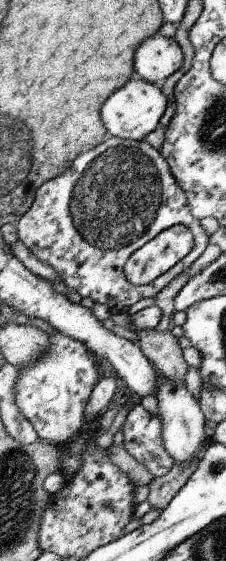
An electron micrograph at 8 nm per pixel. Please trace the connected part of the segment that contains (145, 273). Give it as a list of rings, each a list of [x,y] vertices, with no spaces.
[[[172,225],[128,257],[124,267],[125,275],[134,286],[150,284],[186,257],[190,245],[189,228]]]

